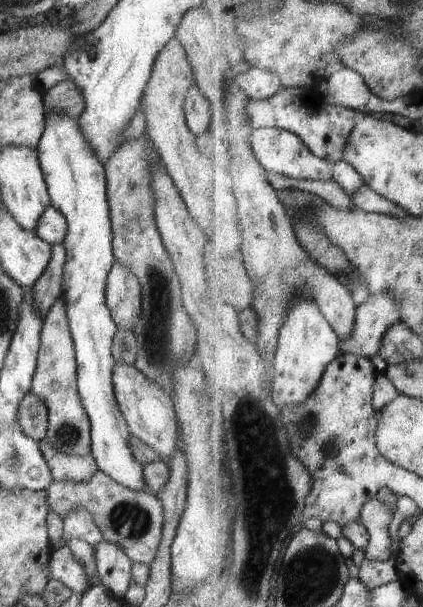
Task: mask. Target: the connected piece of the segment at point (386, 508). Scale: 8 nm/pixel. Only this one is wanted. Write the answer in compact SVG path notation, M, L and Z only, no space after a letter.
M379 497L372 499L363 508L362 523L370 534L369 543L365 549L366 558L369 560L391 561L393 541L391 540L391 533L389 533L389 525L395 519L396 509L396 505L391 507Z

